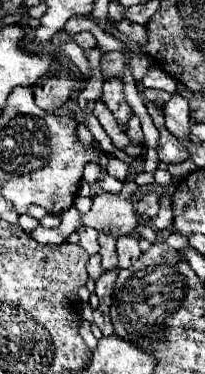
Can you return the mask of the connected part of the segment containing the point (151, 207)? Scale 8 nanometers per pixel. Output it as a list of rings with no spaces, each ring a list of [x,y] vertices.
[[[149,190],[149,192],[147,192],[147,194],[137,202],[135,210],[137,210],[137,216],[139,216],[141,220],[151,220],[151,218],[155,218],[155,216],[157,216],[157,210],[159,210],[155,192]]]

